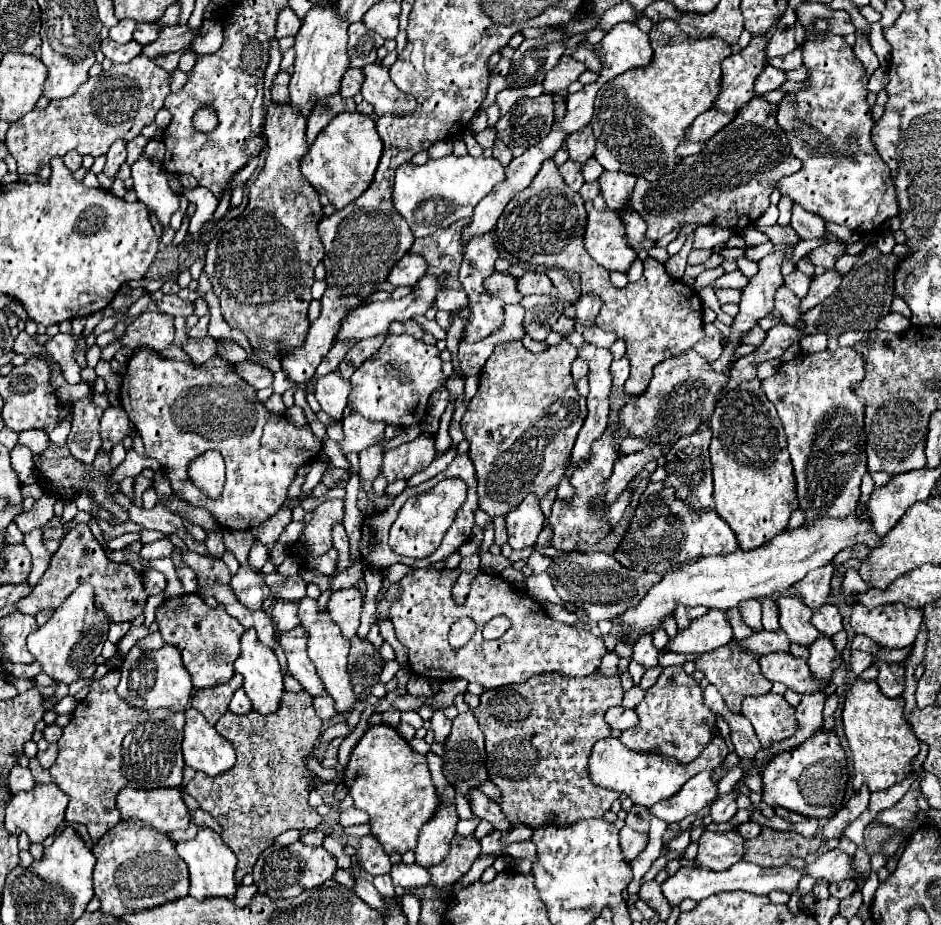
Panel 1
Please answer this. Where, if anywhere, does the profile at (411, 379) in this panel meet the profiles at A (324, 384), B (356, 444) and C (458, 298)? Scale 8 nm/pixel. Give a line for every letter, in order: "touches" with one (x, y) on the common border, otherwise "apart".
A: touches (350, 391)
B: touches (369, 419)
C: apart

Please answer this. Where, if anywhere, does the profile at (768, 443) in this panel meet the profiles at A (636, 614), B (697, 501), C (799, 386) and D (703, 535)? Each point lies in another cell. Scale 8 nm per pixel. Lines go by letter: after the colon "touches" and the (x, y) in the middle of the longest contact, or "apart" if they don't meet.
A: touches (763, 543)
B: touches (711, 468)
C: touches (786, 441)
D: touches (728, 525)

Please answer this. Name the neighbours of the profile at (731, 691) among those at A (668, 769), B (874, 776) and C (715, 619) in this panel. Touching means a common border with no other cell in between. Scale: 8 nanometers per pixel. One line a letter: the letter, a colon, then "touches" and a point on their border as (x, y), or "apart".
A: apart
B: apart
C: touches (717, 647)

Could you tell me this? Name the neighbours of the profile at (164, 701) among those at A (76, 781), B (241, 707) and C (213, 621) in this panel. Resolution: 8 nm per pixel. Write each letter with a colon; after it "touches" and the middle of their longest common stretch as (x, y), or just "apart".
A: touches (155, 709)
B: apart
C: touches (183, 664)

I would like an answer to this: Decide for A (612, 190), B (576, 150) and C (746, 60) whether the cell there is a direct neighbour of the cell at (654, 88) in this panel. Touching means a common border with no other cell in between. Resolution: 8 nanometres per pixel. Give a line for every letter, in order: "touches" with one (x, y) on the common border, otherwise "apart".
A: touches (621, 171)
B: touches (594, 139)
C: touches (720, 81)

